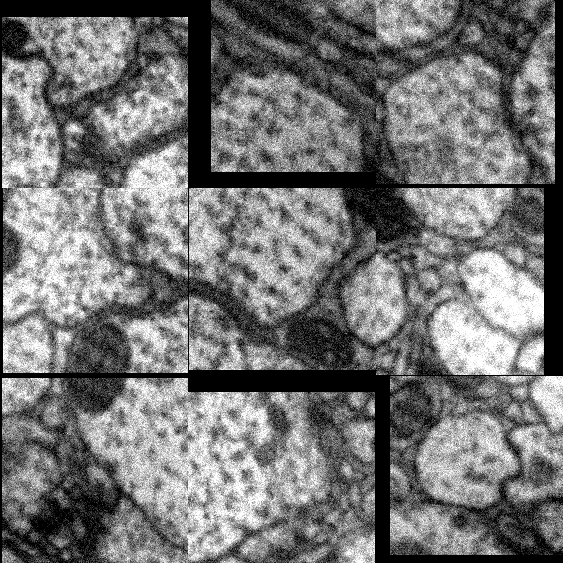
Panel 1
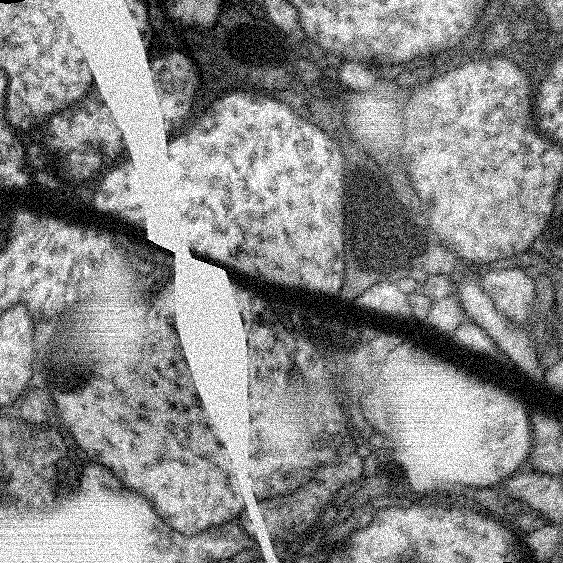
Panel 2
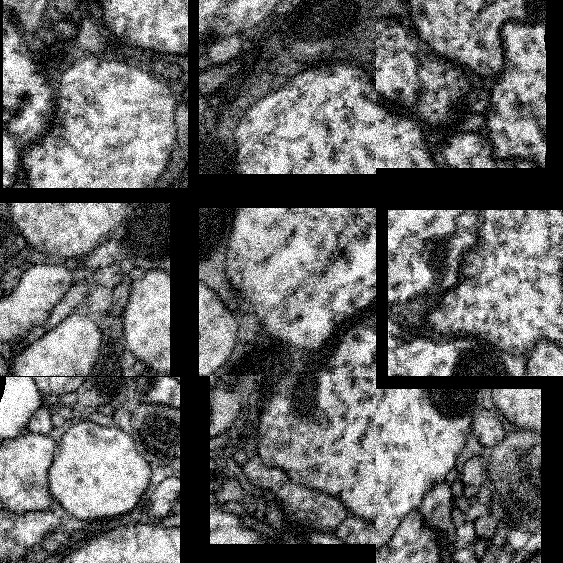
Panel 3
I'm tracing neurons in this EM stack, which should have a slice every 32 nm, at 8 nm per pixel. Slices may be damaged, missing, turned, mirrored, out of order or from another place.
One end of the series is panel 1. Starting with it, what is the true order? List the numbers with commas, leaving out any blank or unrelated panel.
1, 3, 2

